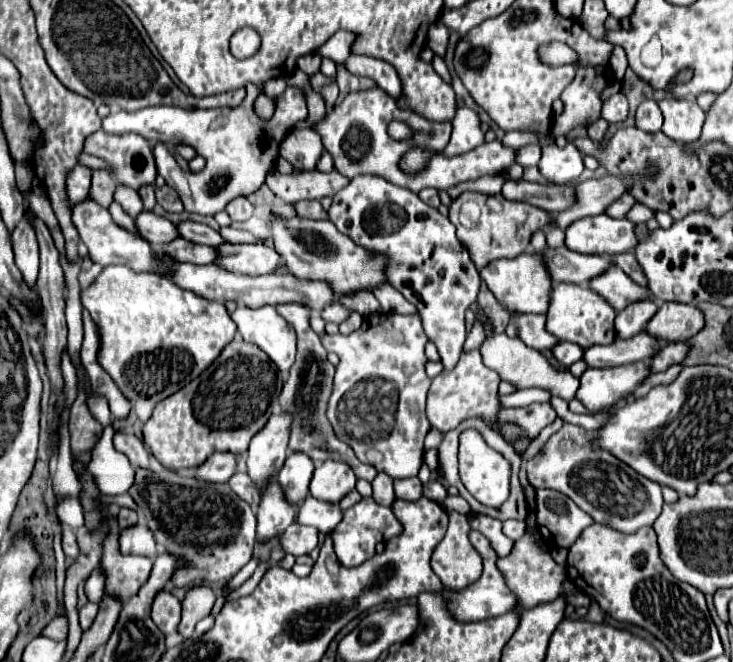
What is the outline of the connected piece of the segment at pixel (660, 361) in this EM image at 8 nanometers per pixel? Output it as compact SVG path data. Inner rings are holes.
M670 342L670 344L664 344L662 350L652 358L650 368L654 372L662 372L668 366L680 364L682 360L686 360L688 352L690 352L690 344L688 342Z

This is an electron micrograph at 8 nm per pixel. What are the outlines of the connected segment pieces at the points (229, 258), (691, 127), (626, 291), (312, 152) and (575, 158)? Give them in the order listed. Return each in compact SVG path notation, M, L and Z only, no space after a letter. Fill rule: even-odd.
M224 244L218 248L218 254L220 254L220 258L216 260L216 264L220 264L222 268L226 268L230 272L236 272L236 274L248 274L248 276L272 274L284 266L282 256L274 248L264 246L264 244Z
M662 100L658 102L662 114L664 114L664 126L662 132L682 144L694 142L700 138L702 124L704 124L704 110L690 100Z
M618 266L594 278L594 282L590 282L590 288L596 290L600 296L604 296L614 306L616 312L624 310L630 302L640 302L650 298L650 290L630 280L622 270L618 270Z
M292 130L280 144L280 156L300 170L314 170L324 146L316 130Z
M552 142L542 148L542 158L538 162L538 168L548 182L564 186L582 174L584 164L582 164L582 154L578 152L576 146L568 144L566 148L558 148Z

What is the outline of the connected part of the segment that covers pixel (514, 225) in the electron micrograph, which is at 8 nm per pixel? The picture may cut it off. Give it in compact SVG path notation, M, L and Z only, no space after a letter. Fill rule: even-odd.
M464 192L460 194L452 206L450 206L450 222L456 226L456 234L458 234L458 240L462 242L462 246L466 246L472 262L476 264L476 268L484 268L488 262L492 260L498 260L498 258L514 258L518 254L522 254L526 248L528 248L528 242L532 238L532 234L536 230L544 230L546 226L552 226L554 222L554 216L546 210L540 210L528 202L512 202L512 200L506 200L502 196L498 196L504 210L502 212L492 212L486 204L486 196L480 194L480 192ZM466 200L476 200L482 208L482 216L480 216L480 222L476 228L468 230L464 228L460 222L458 222L458 212L460 212L460 206L466 202Z

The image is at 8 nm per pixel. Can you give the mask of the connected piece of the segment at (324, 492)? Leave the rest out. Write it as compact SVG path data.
M326 460L314 470L310 482L310 494L318 500L338 504L350 490L354 490L354 484L356 476L348 464Z

